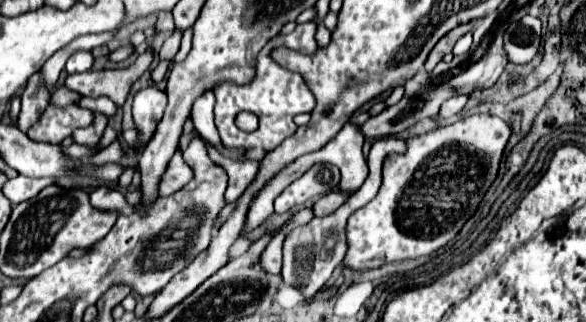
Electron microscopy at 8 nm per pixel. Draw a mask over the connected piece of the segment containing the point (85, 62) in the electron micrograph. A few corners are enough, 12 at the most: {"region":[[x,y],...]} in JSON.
{"region":[[75,51],[67,59],[67,73],[83,73],[93,65],[89,51]]}

